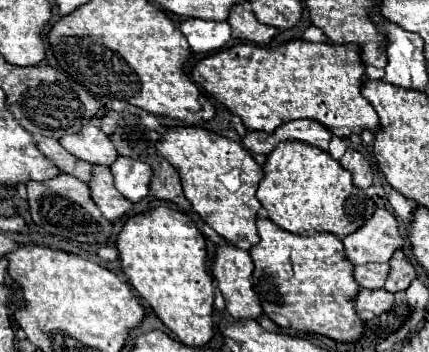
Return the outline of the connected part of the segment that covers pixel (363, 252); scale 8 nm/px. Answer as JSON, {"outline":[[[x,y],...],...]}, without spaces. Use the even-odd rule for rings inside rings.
{"outline":[[[375,209],[373,217],[355,233],[341,239],[345,257],[353,265],[387,263],[395,249],[403,245],[395,217],[387,209]]]}

